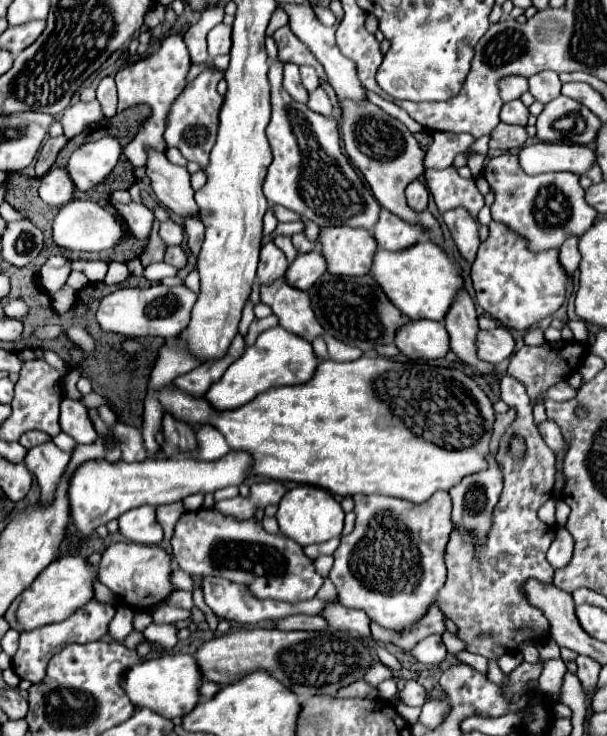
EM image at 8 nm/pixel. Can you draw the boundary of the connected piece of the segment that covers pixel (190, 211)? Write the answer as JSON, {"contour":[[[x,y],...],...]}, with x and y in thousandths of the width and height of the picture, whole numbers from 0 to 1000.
{"contour":[[[242,201],[242,239],[249,242],[249,255],[265,280],[292,288],[295,293],[325,293],[328,283],[318,269],[315,236],[301,226],[288,226],[275,217],[272,207]]]}

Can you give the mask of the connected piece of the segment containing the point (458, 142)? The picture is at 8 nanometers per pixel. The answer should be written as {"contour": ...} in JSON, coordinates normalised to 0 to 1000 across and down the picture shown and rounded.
{"contour":[[[717,179],[713,196],[700,204],[697,226],[700,231],[713,228],[736,228],[746,223],[746,215],[756,207],[769,207],[773,198],[783,193],[773,182],[746,182],[746,179]]]}

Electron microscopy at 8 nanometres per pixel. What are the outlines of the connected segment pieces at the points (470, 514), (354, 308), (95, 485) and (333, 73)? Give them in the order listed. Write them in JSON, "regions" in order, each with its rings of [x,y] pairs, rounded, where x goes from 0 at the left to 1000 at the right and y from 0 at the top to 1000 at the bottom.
{"regions":[[[[812,617],[802,620],[802,636],[792,641],[783,641],[779,647],[766,647],[766,652],[759,652],[759,658],[750,658],[740,671],[746,679],[746,715],[750,717],[773,717],[779,723],[779,728],[796,731],[799,723],[809,715],[809,696],[812,688],[822,679],[829,663],[829,647],[825,647],[825,636],[815,628]]],[[[539,370],[516,386],[509,399],[512,399],[512,418],[532,448],[542,457],[575,470],[588,470],[601,478],[618,476],[618,470],[624,467],[644,467],[651,462],[654,446],[677,438],[634,402],[634,397],[614,380],[614,375],[552,375]]],[[[381,611],[374,620],[367,620],[357,628],[334,628],[318,625],[308,620],[288,620],[288,622],[255,622],[255,625],[236,625],[236,628],[176,628],[176,625],[153,625],[127,633],[120,644],[114,647],[114,663],[110,663],[110,679],[117,690],[117,701],[124,709],[124,720],[130,728],[147,731],[147,726],[189,704],[196,704],[203,696],[249,685],[285,685],[311,671],[325,668],[354,668],[371,660],[394,660],[400,658],[407,641],[414,639],[414,620],[407,614],[387,614]]],[[[509,3],[502,5],[460,5],[473,22],[476,22],[476,35],[483,41],[483,46],[502,57],[509,63],[509,68],[516,71],[516,76],[532,87],[535,92],[535,101],[542,106],[542,114],[549,117],[549,122],[555,125],[558,133],[578,133],[578,136],[598,136],[601,133],[601,122],[588,106],[588,98],[585,98],[585,84],[575,82],[572,76],[562,73],[562,68],[555,65],[552,60],[552,38],[539,38],[526,30],[526,24],[519,22],[516,11]]]]}

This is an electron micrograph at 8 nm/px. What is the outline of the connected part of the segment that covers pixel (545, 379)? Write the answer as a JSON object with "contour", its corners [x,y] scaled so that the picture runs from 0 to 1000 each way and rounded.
{"contour":[[[921,462],[921,465],[895,465],[888,470],[862,470],[855,478],[848,478],[848,484],[839,492],[839,503],[835,508],[852,514],[855,519],[865,522],[868,535],[875,541],[875,549],[888,549],[901,543],[901,530],[918,522],[934,516],[944,505],[951,505],[951,500],[957,497],[960,486],[974,481],[970,467],[964,465],[951,465],[951,462]]]}

